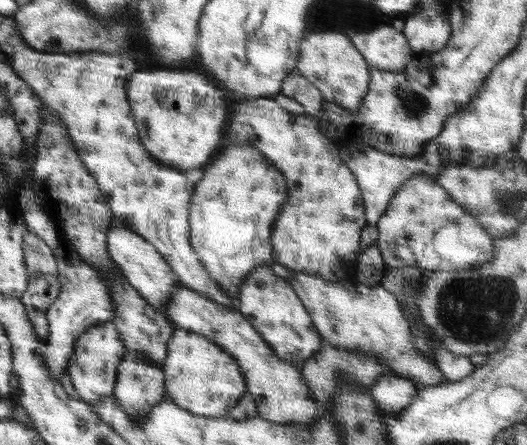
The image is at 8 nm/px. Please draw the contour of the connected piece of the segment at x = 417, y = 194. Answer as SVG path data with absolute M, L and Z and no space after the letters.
M414 175L408 179L398 190L397 193L390 199L386 210L376 223L379 235L377 245L380 249L384 265L391 268L417 266L425 270L443 269L443 261L439 259L437 251L433 249L433 235L445 227L447 223L453 223L455 217L463 217L466 208L462 204L455 203L448 191L440 186L436 179L429 175Z

